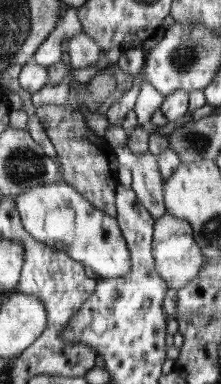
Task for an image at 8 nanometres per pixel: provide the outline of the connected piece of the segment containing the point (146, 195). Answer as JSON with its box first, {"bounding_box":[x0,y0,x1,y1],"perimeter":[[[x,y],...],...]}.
{"bounding_box":[117,145,166,221],"perimeter":[[[126,145],[117,146],[118,163],[128,165],[132,171],[132,189],[142,205],[150,211],[156,221],[166,213],[163,183],[158,173],[158,157],[150,151],[134,155]]]}

